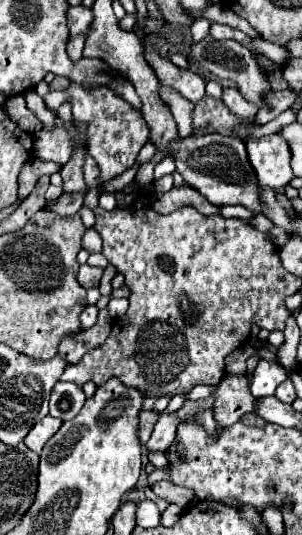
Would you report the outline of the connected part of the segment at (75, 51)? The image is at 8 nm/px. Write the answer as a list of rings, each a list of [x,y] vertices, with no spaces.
[[[77,35],[77,37],[71,37],[71,39],[69,39],[69,43],[67,43],[67,53],[71,55],[71,59],[75,59],[75,61],[81,59],[83,43],[85,43],[85,37],[83,37],[83,35]]]

